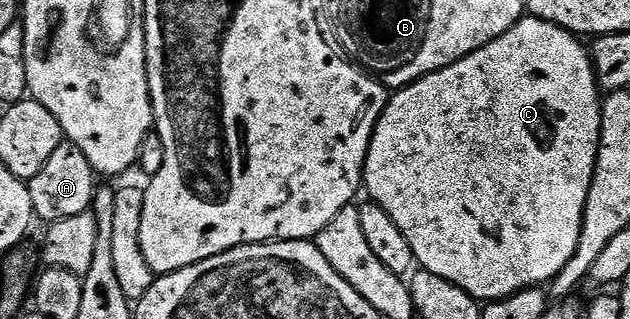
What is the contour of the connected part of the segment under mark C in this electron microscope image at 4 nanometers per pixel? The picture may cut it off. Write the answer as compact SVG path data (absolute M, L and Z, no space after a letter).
M522 16L506 33L499 35L499 39L479 47L479 51L471 51L471 55L421 77L418 81L409 81L406 89L399 90L394 97L392 94L386 100L385 110L379 115L365 160L364 192L369 192L372 201L383 207L391 219L395 219L395 227L399 227L407 243L411 243L416 264L424 272L434 273L455 283L470 293L478 303L502 301L524 289L552 282L553 278L561 274L563 267L567 267L567 259L575 255L575 247L579 247L587 195L591 191L601 146L603 104L603 93L597 84L593 59L584 43L578 34L555 23L547 23L538 17Z

